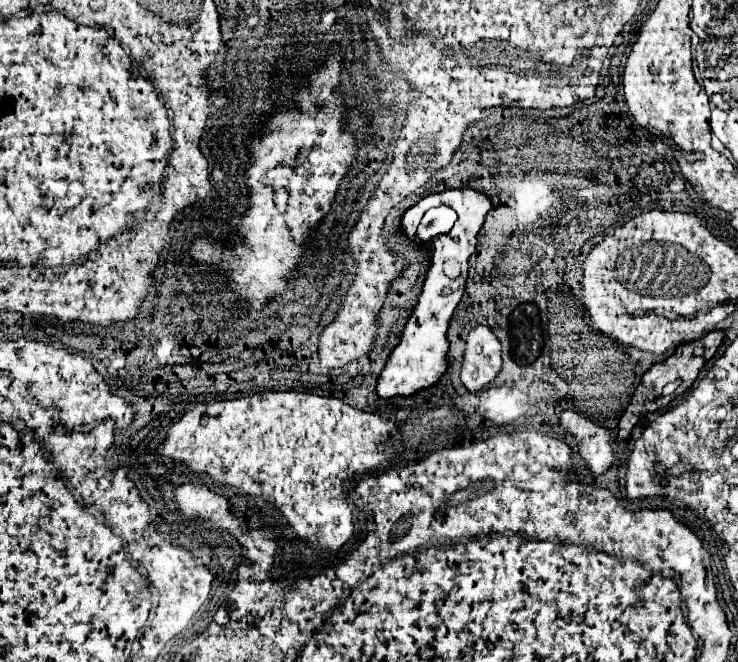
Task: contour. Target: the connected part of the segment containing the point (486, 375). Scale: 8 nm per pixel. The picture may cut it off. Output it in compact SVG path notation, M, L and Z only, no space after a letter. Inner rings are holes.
M474 327L466 341L460 379L470 393L486 389L502 369L502 347L488 327Z

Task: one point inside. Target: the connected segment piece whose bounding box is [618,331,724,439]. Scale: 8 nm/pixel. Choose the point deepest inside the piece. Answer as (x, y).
(687, 362)

